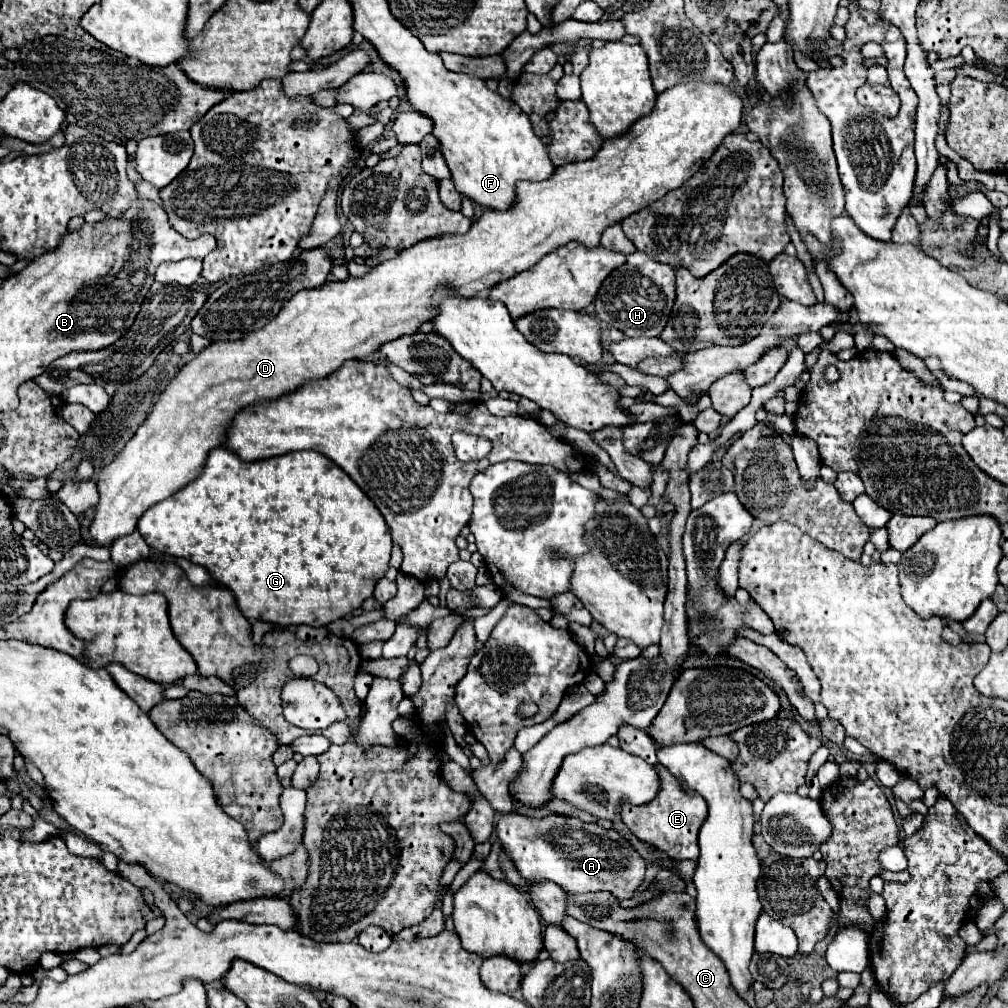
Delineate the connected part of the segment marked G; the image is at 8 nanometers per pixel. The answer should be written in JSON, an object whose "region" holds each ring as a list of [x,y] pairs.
{"region":[[[218,447],[210,451],[206,465],[202,467],[200,475],[190,481],[186,487],[182,487],[178,493],[172,497],[152,505],[138,521],[138,531],[142,533],[144,541],[162,553],[168,553],[172,557],[184,557],[200,567],[206,567],[206,571],[212,575],[214,581],[220,585],[228,587],[234,591],[238,607],[246,619],[258,619],[258,621],[268,621],[276,623],[282,627],[290,625],[310,625],[310,627],[324,627],[332,621],[338,621],[358,609],[362,601],[372,597],[374,585],[378,579],[382,579],[388,571],[388,561],[390,561],[390,549],[392,549],[392,537],[386,527],[386,521],[382,519],[380,511],[366,499],[366,495],[360,491],[360,487],[330,459],[316,451],[298,451],[298,453],[286,453],[280,457],[264,459],[264,461],[254,461],[254,463],[244,463],[224,447]]]}

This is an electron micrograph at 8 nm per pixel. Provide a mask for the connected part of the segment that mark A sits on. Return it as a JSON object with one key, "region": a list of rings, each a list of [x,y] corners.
{"region":[[[508,813],[502,815],[496,833],[500,827],[500,841],[504,845],[504,851],[510,855],[514,865],[518,867],[520,875],[532,881],[552,881],[560,885],[566,893],[590,893],[590,891],[608,891],[616,899],[630,899],[634,891],[640,887],[644,881],[644,871],[646,871],[646,861],[618,835],[614,829],[602,829],[592,823],[582,823],[576,817],[562,817],[562,815],[548,815],[544,819],[534,819],[518,813]]]}

